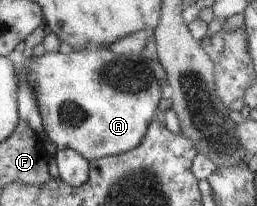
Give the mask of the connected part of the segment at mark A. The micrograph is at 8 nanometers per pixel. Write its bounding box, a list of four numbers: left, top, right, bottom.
[19,48,167,161]

